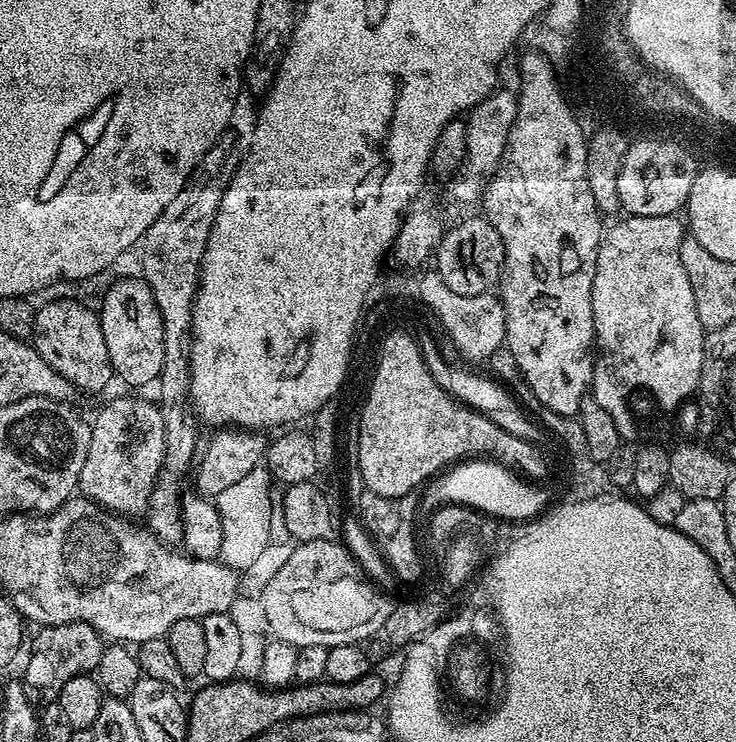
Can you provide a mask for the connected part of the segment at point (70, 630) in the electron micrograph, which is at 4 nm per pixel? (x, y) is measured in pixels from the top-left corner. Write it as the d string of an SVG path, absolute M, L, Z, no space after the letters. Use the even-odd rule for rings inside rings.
M86 623L43 625L37 632L22 683L29 699L42 704L55 701L70 678L95 671L101 660L104 642L100 634Z

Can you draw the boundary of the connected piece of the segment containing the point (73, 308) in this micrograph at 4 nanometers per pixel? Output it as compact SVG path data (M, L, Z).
M52 300L49 304L39 305L36 308L36 321L30 340L38 354L42 354L44 361L58 374L62 374L62 378L70 381L73 389L100 392L108 383L113 383L114 373L110 366L110 354L106 354L106 338L102 338L100 317L86 305L79 304L76 300Z

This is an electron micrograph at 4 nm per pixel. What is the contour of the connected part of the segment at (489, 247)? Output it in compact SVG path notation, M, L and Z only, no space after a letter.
M477 214L446 232L439 237L434 249L434 271L442 278L442 282L446 282L454 294L482 296L491 293L499 285L504 267L504 247L498 230L494 230L494 226L483 215Z

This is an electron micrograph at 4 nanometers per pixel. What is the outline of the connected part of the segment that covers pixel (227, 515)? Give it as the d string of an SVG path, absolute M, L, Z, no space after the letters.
M257 466L215 499L223 530L219 559L228 568L244 572L246 568L256 565L265 550L269 549L272 488L273 483L267 467Z

